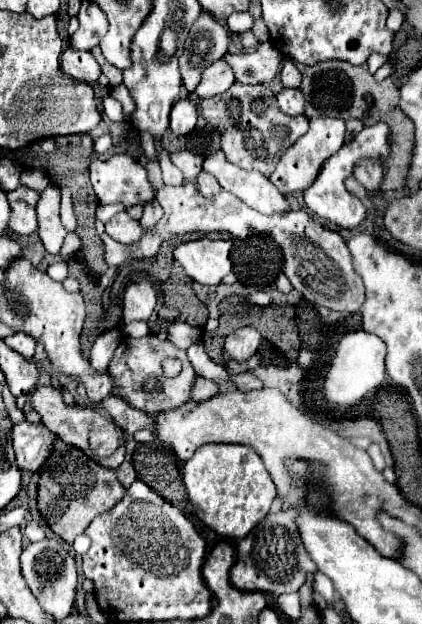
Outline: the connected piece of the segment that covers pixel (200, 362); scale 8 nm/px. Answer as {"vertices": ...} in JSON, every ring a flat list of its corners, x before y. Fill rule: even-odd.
{"vertices":[[192,344,188,350,186,350,196,374,204,376,204,378,210,378,210,380,216,380,216,382,224,382,224,380,230,380,228,372,224,366,212,362,208,358,208,354,204,352,204,346,202,344]]}

